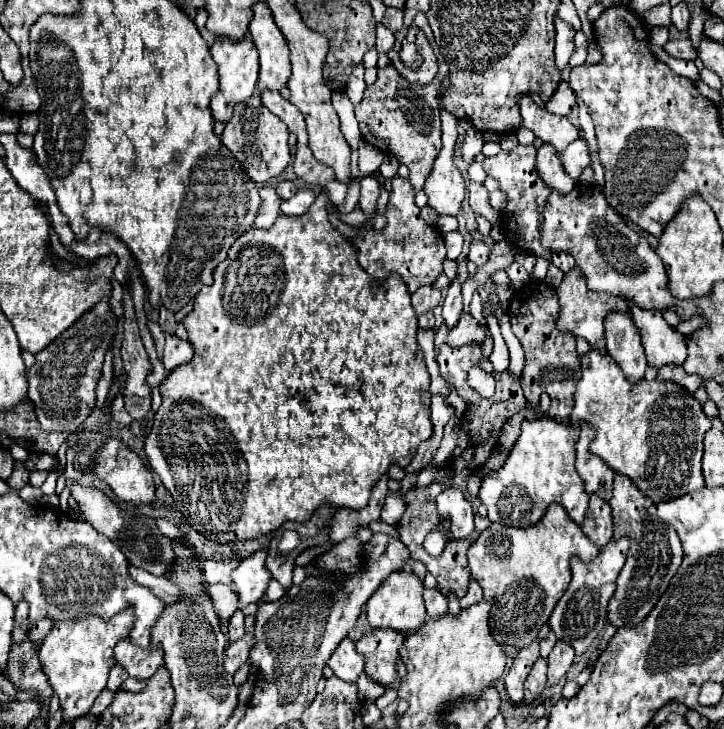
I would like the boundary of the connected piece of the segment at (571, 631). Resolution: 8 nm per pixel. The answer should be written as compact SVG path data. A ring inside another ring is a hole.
M620 536L620 538L612 538L590 562L582 562L578 556L572 556L572 562L570 562L572 582L566 594L558 600L548 624L558 638L570 642L576 648L576 656L584 654L602 632L602 626L606 620L606 606L614 596L616 578L626 562L628 548L630 548L630 538Z

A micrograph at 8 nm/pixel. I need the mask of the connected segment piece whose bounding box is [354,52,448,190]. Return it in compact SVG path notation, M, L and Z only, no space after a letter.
M438 52L438 74L430 84L410 84L404 76L396 72L394 66L378 68L378 80L366 88L364 98L356 104L356 120L360 122L362 138L380 148L382 152L390 152L400 158L402 164L410 168L410 182L414 190L422 190L426 174L430 174L430 166L438 156L440 142L440 106L438 106L438 90L444 78L448 76L448 64L444 56Z

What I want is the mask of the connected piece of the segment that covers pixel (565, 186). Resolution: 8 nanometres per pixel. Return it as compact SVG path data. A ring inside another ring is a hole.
M542 144L538 148L538 156L536 156L536 166L538 166L538 174L540 178L544 178L544 182L548 186L552 186L554 190L558 190L560 194L568 194L574 188L574 180L566 174L566 170L562 168L562 160L560 160L560 152L552 146L552 144Z

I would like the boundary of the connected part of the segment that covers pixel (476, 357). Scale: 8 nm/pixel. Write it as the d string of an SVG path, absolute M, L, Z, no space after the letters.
M476 343L464 344L464 346L450 346L450 344L442 344L436 356L438 368L440 368L440 376L448 382L450 390L468 386L468 370L472 366L480 366L486 372L494 374L492 364L488 362L488 358L482 356L481 345Z

